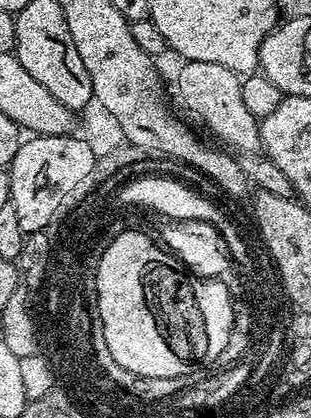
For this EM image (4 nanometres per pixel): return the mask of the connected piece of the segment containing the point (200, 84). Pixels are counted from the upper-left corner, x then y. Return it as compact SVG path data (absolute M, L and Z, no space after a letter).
M188 61L180 66L175 85L179 88L179 97L184 107L193 116L200 117L212 133L224 141L222 144L229 145L227 147L236 154L258 154L263 148L259 134L261 121L253 115L253 111L249 111L249 107L245 107L245 99L241 97L243 83L240 74L234 73L229 67L221 67L221 63Z

